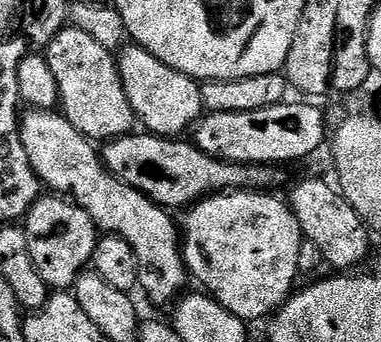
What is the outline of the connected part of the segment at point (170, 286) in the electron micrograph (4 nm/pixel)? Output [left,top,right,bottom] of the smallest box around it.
[20,108,190,306]

